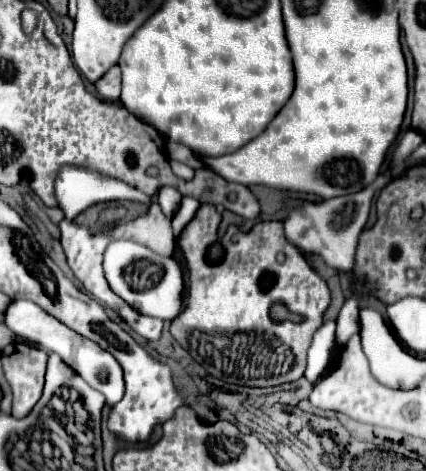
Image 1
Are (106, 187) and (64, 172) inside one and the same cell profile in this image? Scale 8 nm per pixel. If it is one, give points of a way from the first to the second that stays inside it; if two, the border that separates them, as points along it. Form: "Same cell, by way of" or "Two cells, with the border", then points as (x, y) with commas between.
Same cell, by way of (85, 188)

